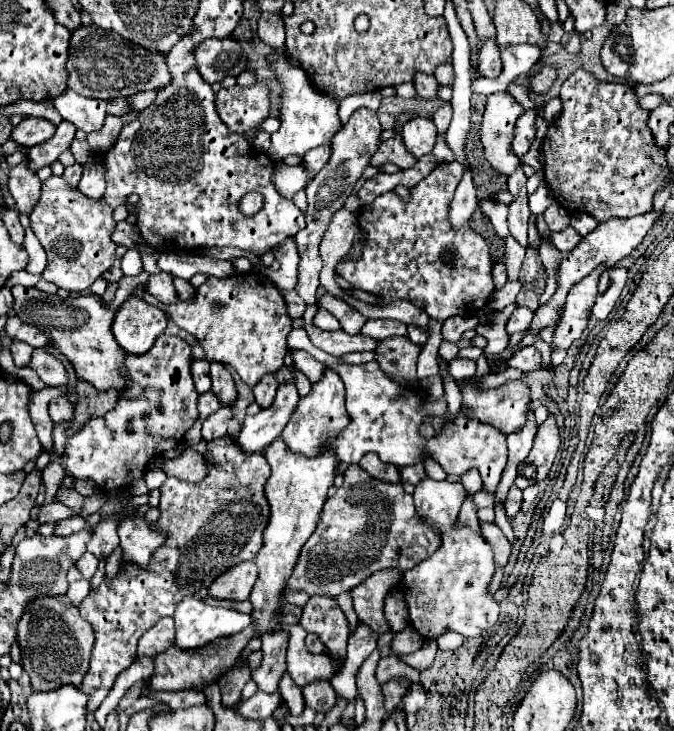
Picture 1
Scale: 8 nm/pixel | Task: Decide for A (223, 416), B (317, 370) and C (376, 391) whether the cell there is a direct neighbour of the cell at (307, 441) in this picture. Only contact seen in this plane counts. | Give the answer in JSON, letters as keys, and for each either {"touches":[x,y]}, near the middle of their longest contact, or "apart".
{"A":"apart","B":{"touches":[320,378]},"C":{"touches":[345,405]}}

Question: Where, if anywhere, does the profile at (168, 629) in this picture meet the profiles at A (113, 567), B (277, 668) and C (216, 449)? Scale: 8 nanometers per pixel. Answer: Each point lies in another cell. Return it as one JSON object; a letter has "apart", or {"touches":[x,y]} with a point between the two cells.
{"A":"apart","B":"apart","C":{"touches":[148,629]}}

